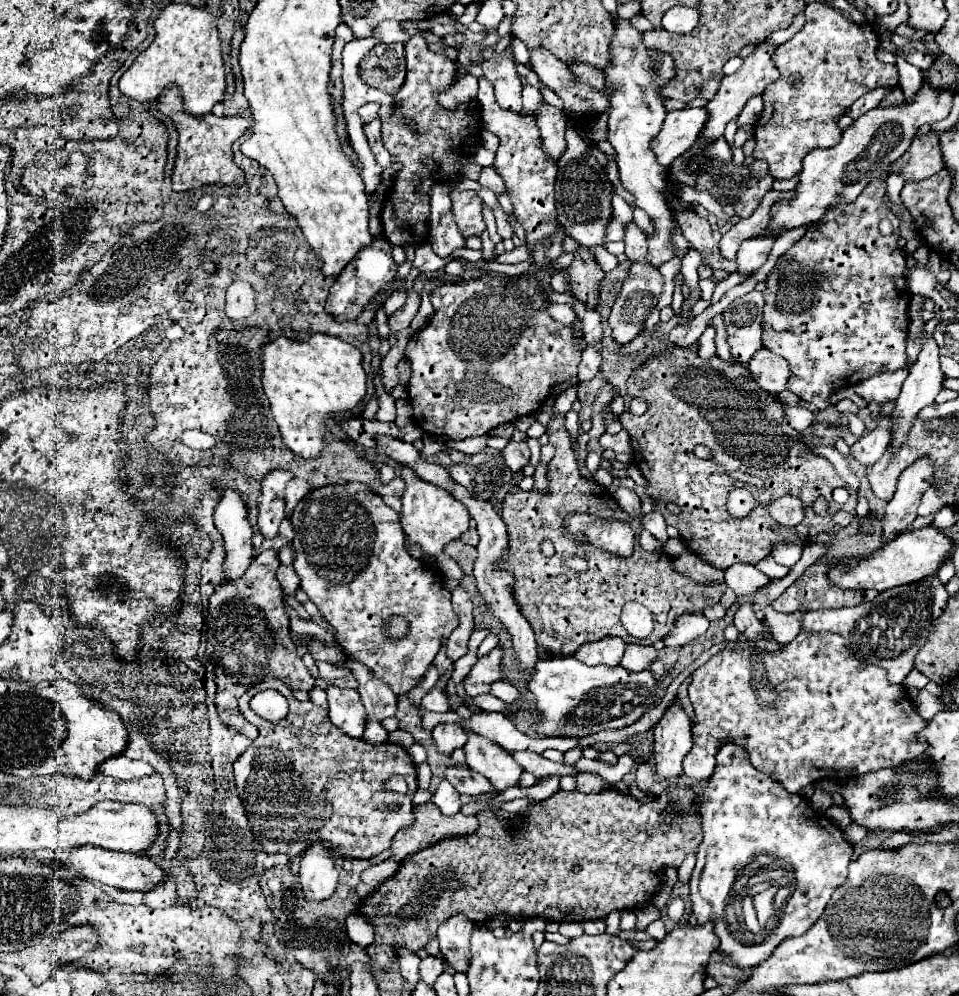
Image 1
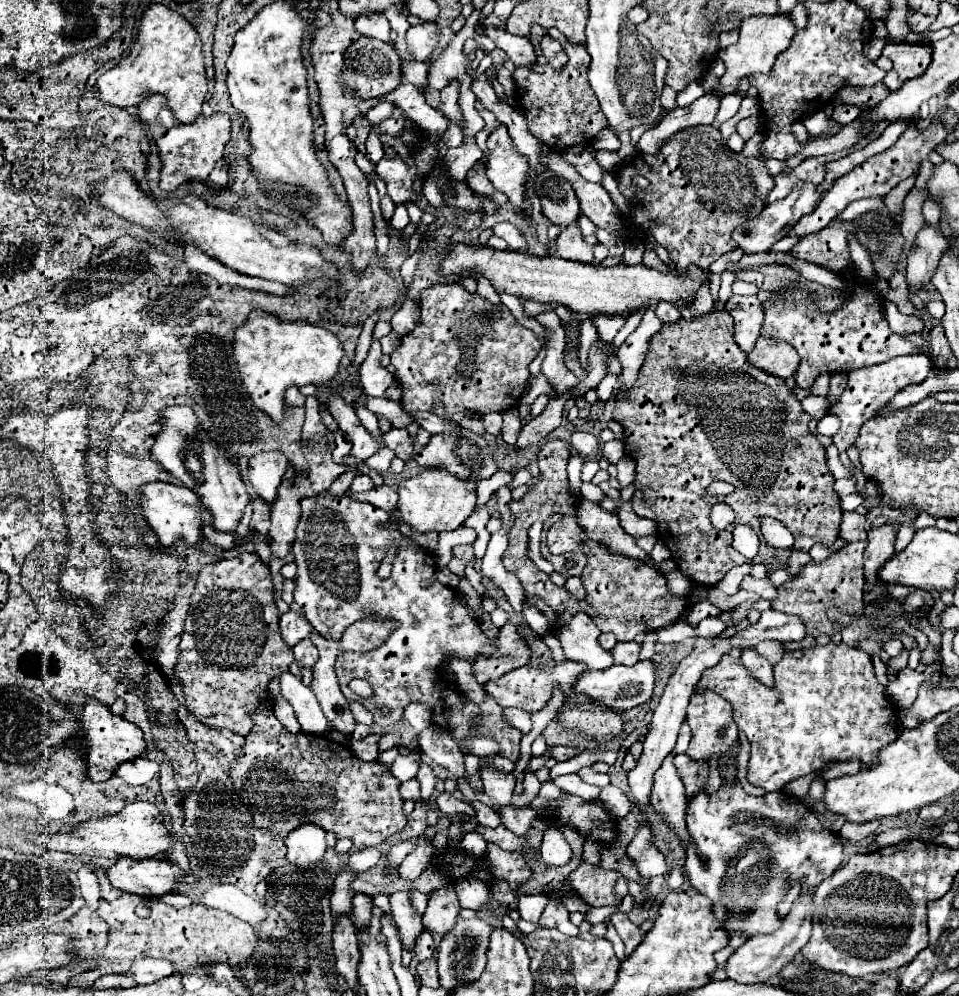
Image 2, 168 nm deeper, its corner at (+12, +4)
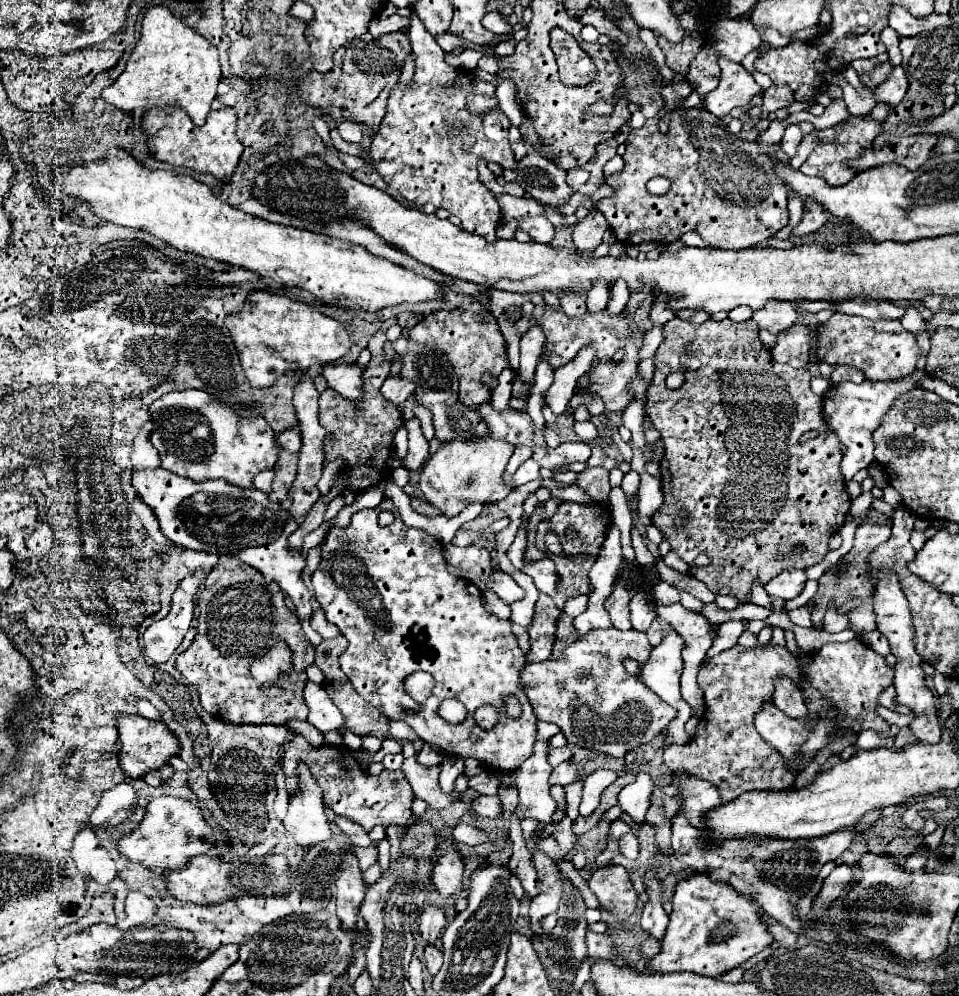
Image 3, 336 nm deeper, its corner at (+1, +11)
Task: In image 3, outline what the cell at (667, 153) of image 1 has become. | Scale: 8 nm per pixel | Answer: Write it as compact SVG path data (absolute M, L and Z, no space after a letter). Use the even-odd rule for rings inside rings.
M719 55L719 67L723 77L717 89L703 97L703 109L717 117L725 117L733 111L733 107L747 107L751 97L761 93L761 87L743 65L733 63L723 55Z

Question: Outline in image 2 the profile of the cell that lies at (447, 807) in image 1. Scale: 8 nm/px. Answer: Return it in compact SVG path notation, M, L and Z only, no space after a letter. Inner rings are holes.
M442 792L436 800L438 804L438 810L444 814L444 816L454 816L454 814L468 814L468 816L474 816L474 808L462 800L456 800L450 792Z

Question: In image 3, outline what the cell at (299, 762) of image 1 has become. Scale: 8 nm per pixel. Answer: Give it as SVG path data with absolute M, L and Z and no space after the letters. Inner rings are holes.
M291 731L289 743L283 745L283 751L291 753L291 757L285 755L279 759L287 793L295 793L297 787L289 787L289 785L299 783L297 765L305 761L311 771L317 771L317 783L323 792L325 808L329 808L333 813L347 817L353 823L359 823L365 831L371 831L375 825L381 825L387 829L391 825L407 827L411 823L413 791L411 791L411 785L405 781L403 771L381 771L379 775L371 775L363 767L359 767L359 763L355 761L355 755L351 755L347 747L333 747L333 745L313 747L305 741L305 737L293 731Z

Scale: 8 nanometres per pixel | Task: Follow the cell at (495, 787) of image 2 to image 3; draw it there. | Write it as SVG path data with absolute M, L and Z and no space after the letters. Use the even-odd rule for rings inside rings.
M515 811L511 813L511 819L509 819L509 837L513 841L513 855L507 863L507 867L519 877L521 885L525 887L525 893L533 899L541 891L541 881L537 877L535 865L533 865L531 853L527 849L527 843L523 839L523 831L521 831L521 825L519 825Z

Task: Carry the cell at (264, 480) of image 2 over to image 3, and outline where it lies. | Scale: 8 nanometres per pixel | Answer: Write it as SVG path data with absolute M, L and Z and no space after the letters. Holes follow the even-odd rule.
M291 429L287 433L281 433L281 437L277 437L277 445L281 449L287 449L289 453L297 455L299 449L301 449L301 433L299 433L299 429Z

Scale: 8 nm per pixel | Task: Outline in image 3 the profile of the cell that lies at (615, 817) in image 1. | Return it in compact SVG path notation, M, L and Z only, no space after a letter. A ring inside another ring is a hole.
M609 865L591 873L589 887L597 895L601 907L615 911L621 921L625 921L637 907L637 891L631 885L627 869L621 865Z

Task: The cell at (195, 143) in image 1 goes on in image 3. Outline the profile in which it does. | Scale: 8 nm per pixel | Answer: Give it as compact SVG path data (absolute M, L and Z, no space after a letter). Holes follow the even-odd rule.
M179 107L173 109L149 109L143 117L143 131L149 137L149 149L155 159L165 161L175 167L187 167L199 173L211 173L219 181L229 181L235 173L239 157L243 153L243 145L235 135L237 129L237 113L235 109L219 109L207 115L207 123L203 127L193 125L189 115Z

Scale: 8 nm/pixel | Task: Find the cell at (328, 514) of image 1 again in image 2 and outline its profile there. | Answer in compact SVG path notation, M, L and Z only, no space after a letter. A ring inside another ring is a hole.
M328 492L304 498L300 504L302 516L292 544L292 552L296 554L294 562L298 566L294 602L302 608L312 628L328 640L340 640L350 624L370 616L400 622L400 626L390 632L390 644L382 644L370 652L344 652L336 658L336 676L342 694L350 702L360 702L368 708L374 714L374 722L380 726L396 724L410 702L420 702L432 710L432 724L450 730L462 754L470 754L462 740L474 732L496 740L498 754L516 762L520 758L520 740L524 734L504 720L504 710L494 698L486 692L486 700L474 704L466 700L456 686L448 688L440 678L440 668L448 664L452 656L472 662L478 656L492 656L494 644L490 644L490 638L480 630L478 620L466 612L458 592L436 580L434 556L418 544L410 544L398 530L382 528L380 524L392 522L392 518L386 510L372 504L356 502L348 496L332 498ZM388 540L396 540L400 552L394 558L390 578L382 580L376 572L386 556ZM354 678L362 678L372 686L372 700L360 698L350 690L348 684ZM376 704L388 704L392 714L382 716ZM480 714L478 726L472 726L472 720Z

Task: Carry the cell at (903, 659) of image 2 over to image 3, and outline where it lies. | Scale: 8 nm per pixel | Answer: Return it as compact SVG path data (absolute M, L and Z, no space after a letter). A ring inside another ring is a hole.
M881 569L879 577L875 581L877 583L875 583L875 595L873 595L873 609L875 609L875 615L877 615L877 629L889 639L891 653L897 659L895 679L893 679L893 685L895 685L895 691L897 691L897 703L911 707L911 711L919 715L909 725L919 741L929 741L929 743L939 741L941 727L939 727L937 709L935 709L935 703L933 703L935 699L933 699L933 693L929 691L929 687L925 685L925 673L921 669L921 657L917 655L917 649L915 649L915 629L913 629L913 623L911 623L909 601L905 597L901 581L899 581L899 577L893 569Z

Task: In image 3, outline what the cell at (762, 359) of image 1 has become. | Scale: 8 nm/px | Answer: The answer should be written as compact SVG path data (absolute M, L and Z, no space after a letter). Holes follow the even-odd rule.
M795 323L793 327L777 335L777 343L771 349L771 357L777 363L789 363L795 369L801 369L807 367L811 349L813 349L813 331L803 323Z

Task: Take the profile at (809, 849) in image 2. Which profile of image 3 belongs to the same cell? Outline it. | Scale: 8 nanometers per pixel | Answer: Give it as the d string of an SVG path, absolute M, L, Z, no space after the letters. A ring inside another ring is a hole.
M683 775L679 779L679 795L683 795L681 811L685 811L689 823L693 823L699 829L707 829L707 813L723 805L719 789L709 781L695 779L693 775Z

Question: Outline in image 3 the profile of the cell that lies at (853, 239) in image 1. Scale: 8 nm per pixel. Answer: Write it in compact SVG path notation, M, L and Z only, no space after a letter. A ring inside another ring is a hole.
M835 313L827 323L817 327L817 359L829 365L855 365L859 367L867 379L889 379L889 377L903 377L905 373L911 373L921 357L921 349L911 333L907 333L899 319L865 319L857 315L841 315Z

